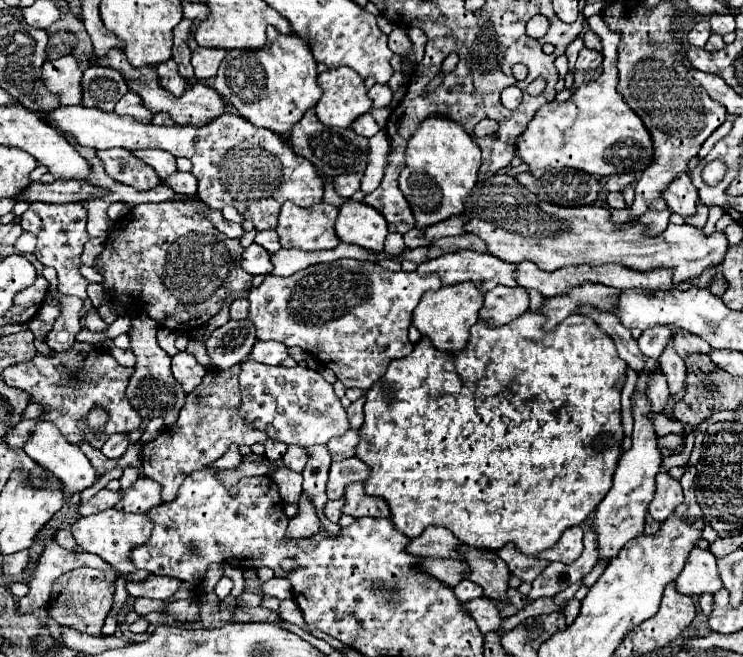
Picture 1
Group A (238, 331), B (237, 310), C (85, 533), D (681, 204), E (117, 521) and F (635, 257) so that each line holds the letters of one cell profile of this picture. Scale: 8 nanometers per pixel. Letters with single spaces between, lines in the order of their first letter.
A
B
C E
D
F

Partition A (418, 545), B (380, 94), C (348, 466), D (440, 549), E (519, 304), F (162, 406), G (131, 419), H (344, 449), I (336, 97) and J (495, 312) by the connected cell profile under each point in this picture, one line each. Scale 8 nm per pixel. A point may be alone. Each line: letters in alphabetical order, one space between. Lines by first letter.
A D
B
C
E J
F
G
H
I

